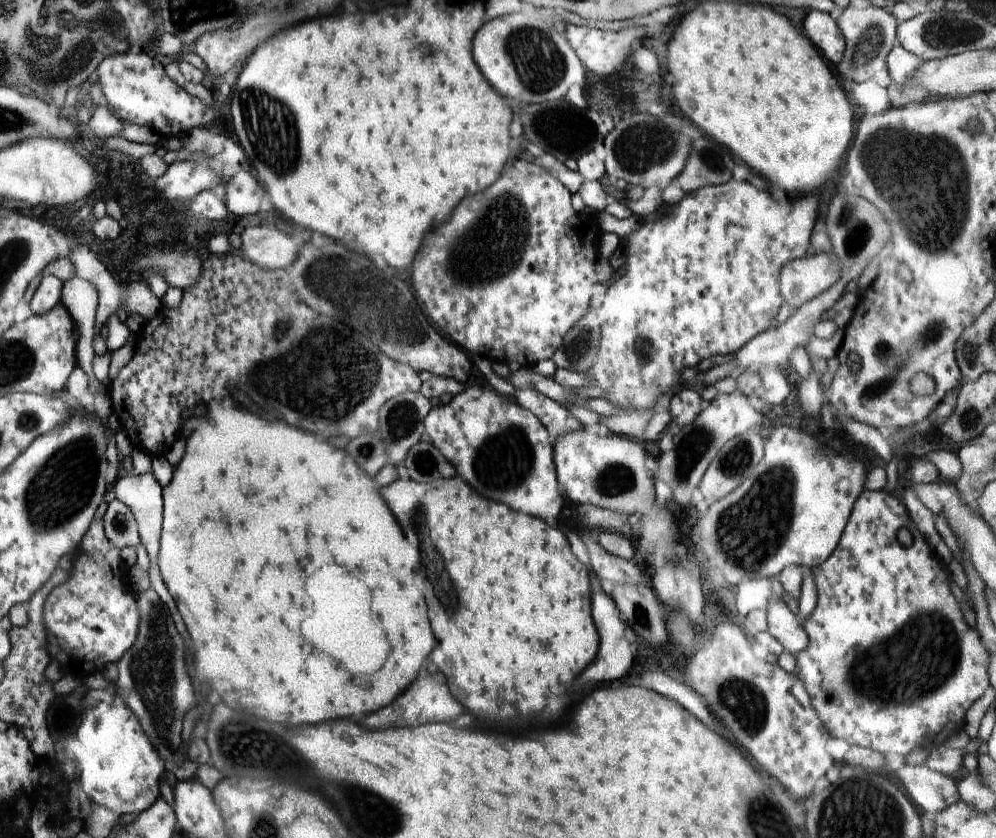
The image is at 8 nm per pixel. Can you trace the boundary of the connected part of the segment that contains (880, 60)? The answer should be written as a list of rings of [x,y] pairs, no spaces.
[[[848,5],[835,14],[835,21],[845,38],[845,49],[840,62],[834,67],[839,76],[854,82],[874,81],[880,86],[887,87],[891,80],[886,64],[887,54],[896,46],[897,20],[888,9],[883,7],[868,7],[857,9]]]

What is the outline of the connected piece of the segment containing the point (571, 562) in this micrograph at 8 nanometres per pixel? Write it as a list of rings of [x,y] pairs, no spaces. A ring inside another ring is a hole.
[[[458,474],[448,480],[436,479],[432,484],[399,479],[378,492],[402,526],[408,542],[418,540],[420,544],[414,580],[424,592],[432,632],[440,638],[440,644],[428,656],[428,672],[444,672],[452,696],[470,712],[484,714],[488,720],[508,720],[524,726],[536,710],[544,718],[558,718],[568,704],[566,688],[596,660],[600,646],[590,616],[593,574],[574,556],[568,540],[564,548],[564,534],[540,518],[534,518],[532,530],[530,516],[490,502],[474,494],[470,486],[466,490],[466,482]],[[518,700],[526,706],[524,718],[518,718]]]

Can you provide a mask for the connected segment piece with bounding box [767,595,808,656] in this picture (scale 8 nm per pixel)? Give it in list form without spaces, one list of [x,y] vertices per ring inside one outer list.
[[[774,595],[770,598],[767,631],[784,647],[784,651],[796,656],[807,645],[808,635],[781,597]]]

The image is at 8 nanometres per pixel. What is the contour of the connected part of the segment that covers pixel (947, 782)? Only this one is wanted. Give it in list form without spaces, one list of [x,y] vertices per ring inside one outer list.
[[[906,763],[895,771],[908,796],[924,812],[938,814],[960,800],[957,785],[952,778],[925,764],[913,766]]]

